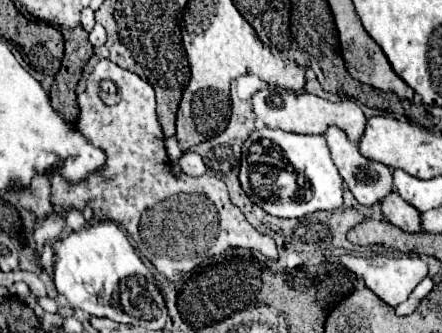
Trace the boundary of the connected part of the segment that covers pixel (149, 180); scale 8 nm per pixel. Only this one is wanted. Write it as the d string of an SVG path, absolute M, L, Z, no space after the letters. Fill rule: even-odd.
M101 59L93 67L87 89L79 93L77 103L81 107L77 127L87 139L107 151L107 165L77 185L69 185L59 175L53 175L53 205L61 205L65 211L83 211L89 205L95 219L123 225L137 243L139 253L143 253L169 281L179 281L201 261L235 247L259 251L269 261L277 261L275 239L259 233L245 219L241 209L231 203L229 191L221 179L211 175L173 175L155 113L155 91L145 79L109 59ZM103 79L111 79L117 85L119 103L113 107L107 107L99 99L99 83Z

